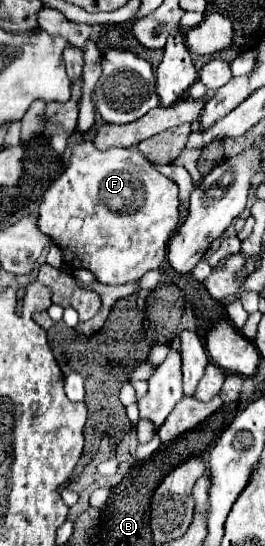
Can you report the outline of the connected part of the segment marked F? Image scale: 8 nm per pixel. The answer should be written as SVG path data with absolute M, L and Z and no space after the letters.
M79 140L77 144L73 144L73 156L71 156L71 164L69 168L49 186L49 190L43 194L43 200L39 204L39 230L43 234L47 234L49 238L53 238L53 242L61 248L65 262L71 268L85 268L89 272L95 274L97 280L113 280L113 284L129 284L129 282L137 282L147 270L157 270L161 266L161 262L167 256L167 242L169 238L175 234L177 226L179 226L179 198L177 198L177 184L173 180L169 180L167 176L159 174L153 164L139 154L139 150L135 146L131 148L109 148L109 150L97 150L93 142L89 140Z

